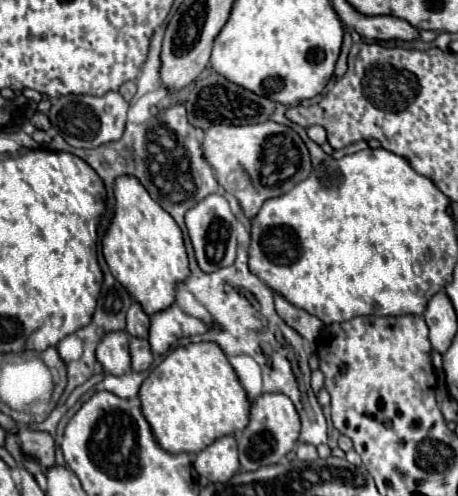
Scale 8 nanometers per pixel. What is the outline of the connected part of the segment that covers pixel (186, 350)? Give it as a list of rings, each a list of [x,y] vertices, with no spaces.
[[[190,343],[176,347],[144,379],[140,387],[142,415],[146,417],[158,445],[168,453],[198,453],[222,435],[246,427],[250,401],[242,389],[228,357],[216,343]]]

